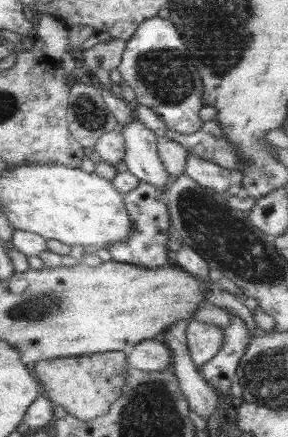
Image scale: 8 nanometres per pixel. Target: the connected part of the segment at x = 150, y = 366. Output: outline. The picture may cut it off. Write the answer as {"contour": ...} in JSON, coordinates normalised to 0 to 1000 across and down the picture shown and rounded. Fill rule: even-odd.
{"contour":[[[538,776],[490,780],[441,812],[444,833],[507,851],[576,849],[601,828],[597,801]]]}

